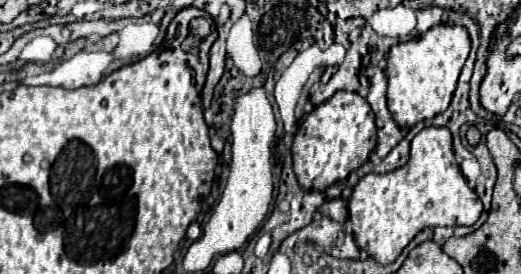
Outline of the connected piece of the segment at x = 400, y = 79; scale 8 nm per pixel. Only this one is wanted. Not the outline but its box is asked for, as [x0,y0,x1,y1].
[384,25,470,127]

